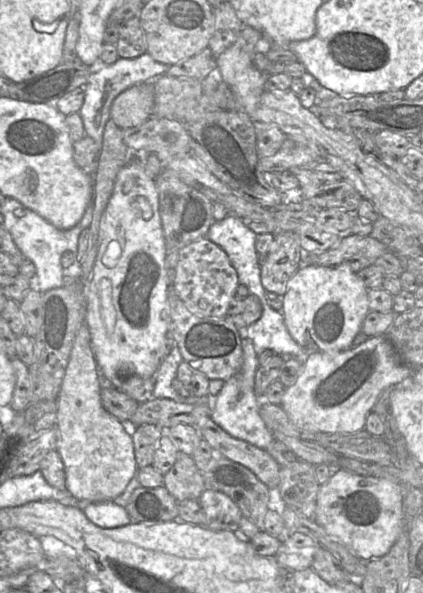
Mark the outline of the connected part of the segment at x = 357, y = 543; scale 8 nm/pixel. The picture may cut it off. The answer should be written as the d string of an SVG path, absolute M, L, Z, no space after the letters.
M338 468L318 490L314 521L329 535L338 537L360 559L379 558L388 553L405 527L403 487L384 478L361 476Z

